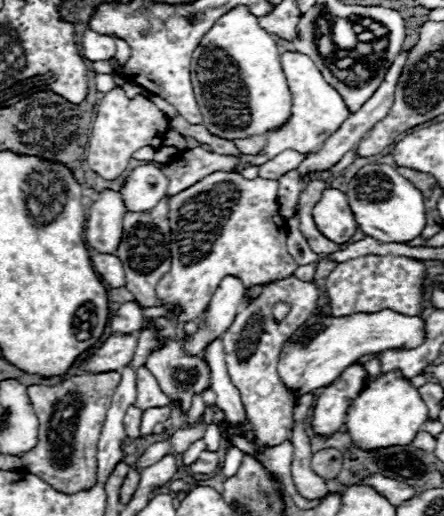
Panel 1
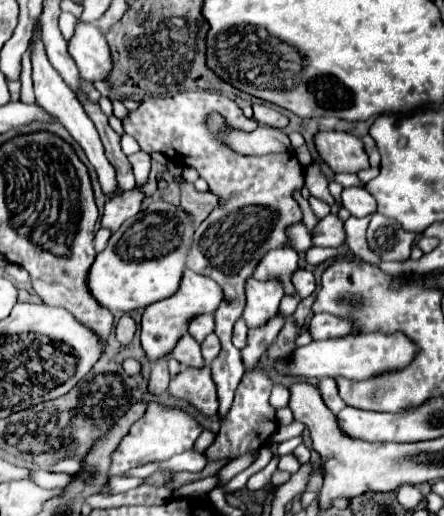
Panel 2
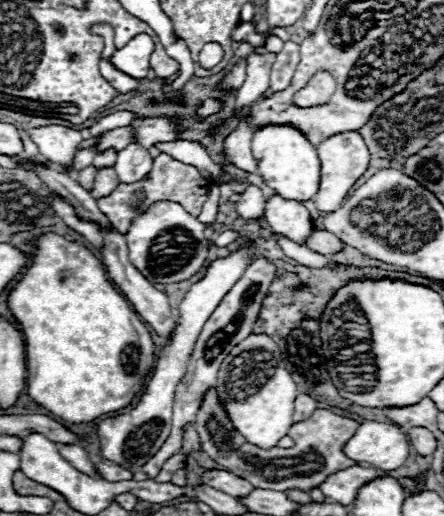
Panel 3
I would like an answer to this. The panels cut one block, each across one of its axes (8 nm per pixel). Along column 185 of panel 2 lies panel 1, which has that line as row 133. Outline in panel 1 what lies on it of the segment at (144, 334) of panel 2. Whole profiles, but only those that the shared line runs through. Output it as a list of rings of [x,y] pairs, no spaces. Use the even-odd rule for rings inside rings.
[[[284,52],[282,54],[282,70],[288,80],[288,88],[292,92],[292,118],[286,126],[272,132],[266,142],[266,156],[274,158],[282,150],[296,150],[300,154],[310,154],[318,150],[348,118],[350,110],[344,98],[334,90],[320,74],[316,64],[300,52]]]

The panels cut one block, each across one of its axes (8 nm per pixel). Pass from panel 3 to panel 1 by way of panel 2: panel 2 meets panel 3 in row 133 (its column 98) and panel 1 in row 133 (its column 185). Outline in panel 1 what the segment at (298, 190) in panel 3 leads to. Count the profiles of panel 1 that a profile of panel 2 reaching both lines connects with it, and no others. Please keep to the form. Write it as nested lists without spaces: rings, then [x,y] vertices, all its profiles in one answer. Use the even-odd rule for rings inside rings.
[[[238,6],[224,14],[212,30],[202,38],[196,52],[192,54],[190,62],[190,78],[196,94],[196,102],[202,112],[202,124],[208,128],[210,134],[224,138],[224,140],[244,140],[258,134],[268,134],[280,126],[284,126],[290,118],[290,90],[286,84],[286,76],[280,64],[280,52],[276,40],[270,32],[260,28],[256,16],[252,16],[244,6]],[[216,48],[222,48],[226,54],[216,54]]]

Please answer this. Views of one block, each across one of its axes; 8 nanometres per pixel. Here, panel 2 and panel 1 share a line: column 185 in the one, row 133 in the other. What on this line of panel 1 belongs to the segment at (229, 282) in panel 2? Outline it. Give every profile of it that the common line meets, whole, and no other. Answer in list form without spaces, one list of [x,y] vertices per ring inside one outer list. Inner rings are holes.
[[[120,88],[110,90],[96,106],[98,114],[92,128],[92,138],[88,142],[88,166],[102,176],[104,180],[122,178],[122,172],[128,170],[132,154],[144,146],[162,146],[162,138],[168,130],[168,118],[162,114],[148,98],[134,96],[132,100]]]

